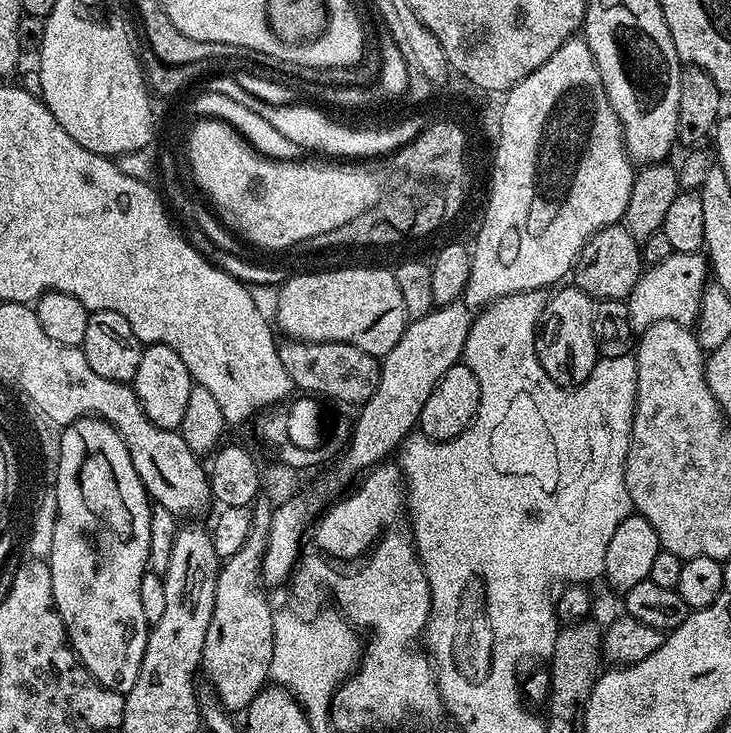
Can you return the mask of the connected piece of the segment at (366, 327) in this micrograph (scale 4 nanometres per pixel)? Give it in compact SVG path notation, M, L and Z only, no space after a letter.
M383 268L381 272L341 272L335 275L327 276L308 276L296 277L289 275L281 286L280 293L276 296L276 322L274 324L277 329L279 327L285 332L285 337L293 340L309 340L310 342L346 342L358 346L358 350L366 350L366 354L382 358L390 350L394 350L394 346L398 343L398 338L402 338L404 329L409 323L408 315L406 314L406 306L402 302L402 290L398 290L398 282L394 278L394 274L387 268Z

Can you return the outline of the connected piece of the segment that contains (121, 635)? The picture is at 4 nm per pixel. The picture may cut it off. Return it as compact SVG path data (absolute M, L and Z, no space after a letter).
M61 431L58 436L58 455L54 460L56 480L56 525L54 526L54 546L50 546L50 554L46 563L52 575L52 593L58 614L68 631L68 643L76 652L76 659L83 664L89 674L104 688L121 694L127 694L138 682L138 670L142 670L142 654L146 654L146 642L150 626L146 622L146 614L142 614L142 597L138 590L142 586L144 573L149 571L148 551L150 550L150 530L142 530L142 538L132 542L124 540L122 544L108 544L110 550L96 550L92 542L78 542L82 536L74 536L76 530L70 518L76 514L82 516L82 498L76 486L76 470L80 462L80 434Z

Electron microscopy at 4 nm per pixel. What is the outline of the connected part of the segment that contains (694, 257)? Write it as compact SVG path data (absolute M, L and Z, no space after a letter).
M673 252L670 258L666 258L666 262L645 267L634 290L626 297L633 333L645 332L650 326L654 326L654 322L667 320L695 325L700 318L700 303L709 280L709 261L707 256L700 252Z

